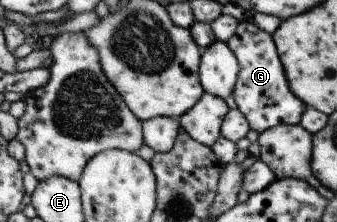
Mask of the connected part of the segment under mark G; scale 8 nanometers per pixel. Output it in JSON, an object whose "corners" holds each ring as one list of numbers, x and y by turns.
{"corners":[[248,20,239,21,233,34,227,40,227,46,237,59,239,70,237,80,230,92,237,110,245,117,248,128,258,134,278,124,296,125,305,110,306,105,301,102,290,90,284,75,283,65,277,56,277,51,270,34,259,30,255,24]]}

